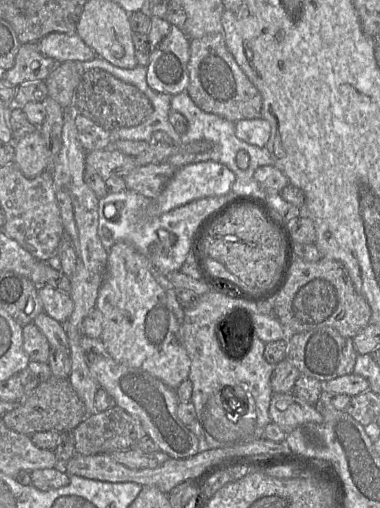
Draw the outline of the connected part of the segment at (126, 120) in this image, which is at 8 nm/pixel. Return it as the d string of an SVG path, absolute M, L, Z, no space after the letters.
M89 69L83 73L74 91L72 110L108 131L134 127L144 122L153 112L150 99L138 87L116 78L102 69Z

